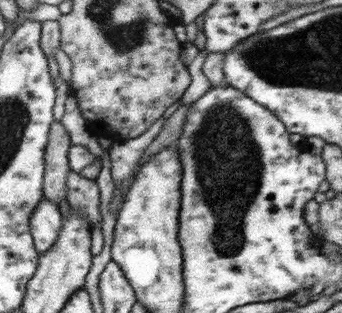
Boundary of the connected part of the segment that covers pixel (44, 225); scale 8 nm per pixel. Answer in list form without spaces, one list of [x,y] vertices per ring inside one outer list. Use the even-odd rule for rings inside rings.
[[[44,197],[32,211],[29,225],[35,249],[45,253],[57,241],[63,216],[59,206]]]

